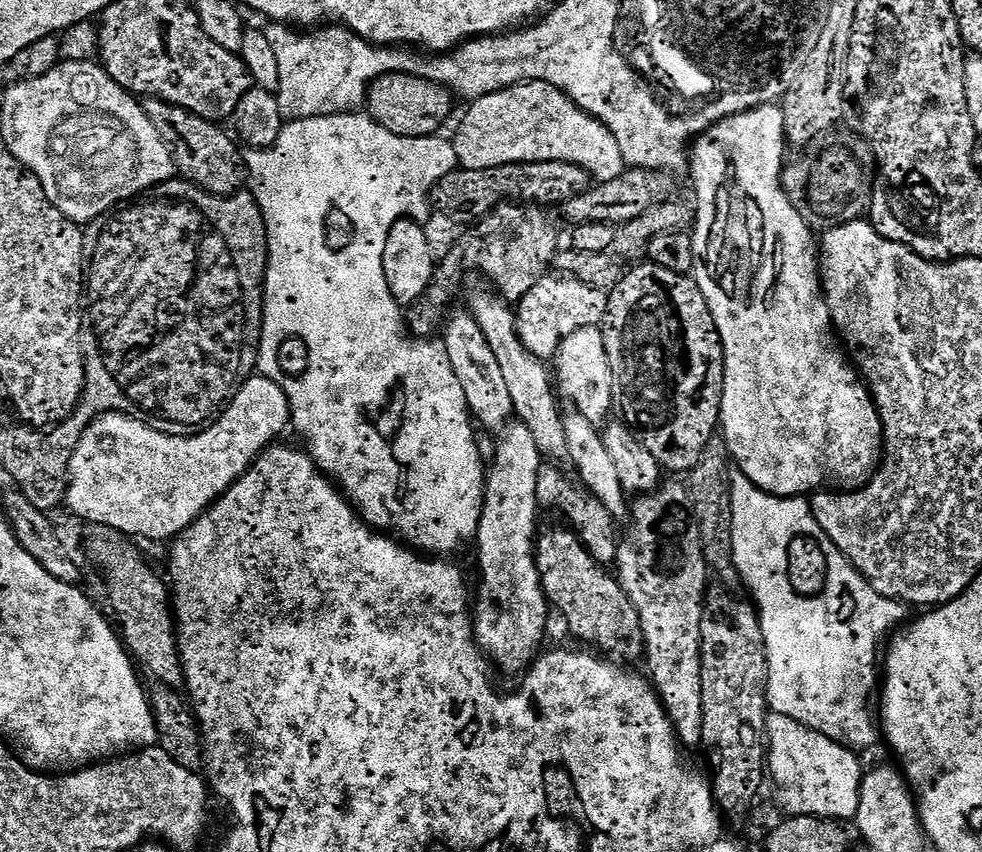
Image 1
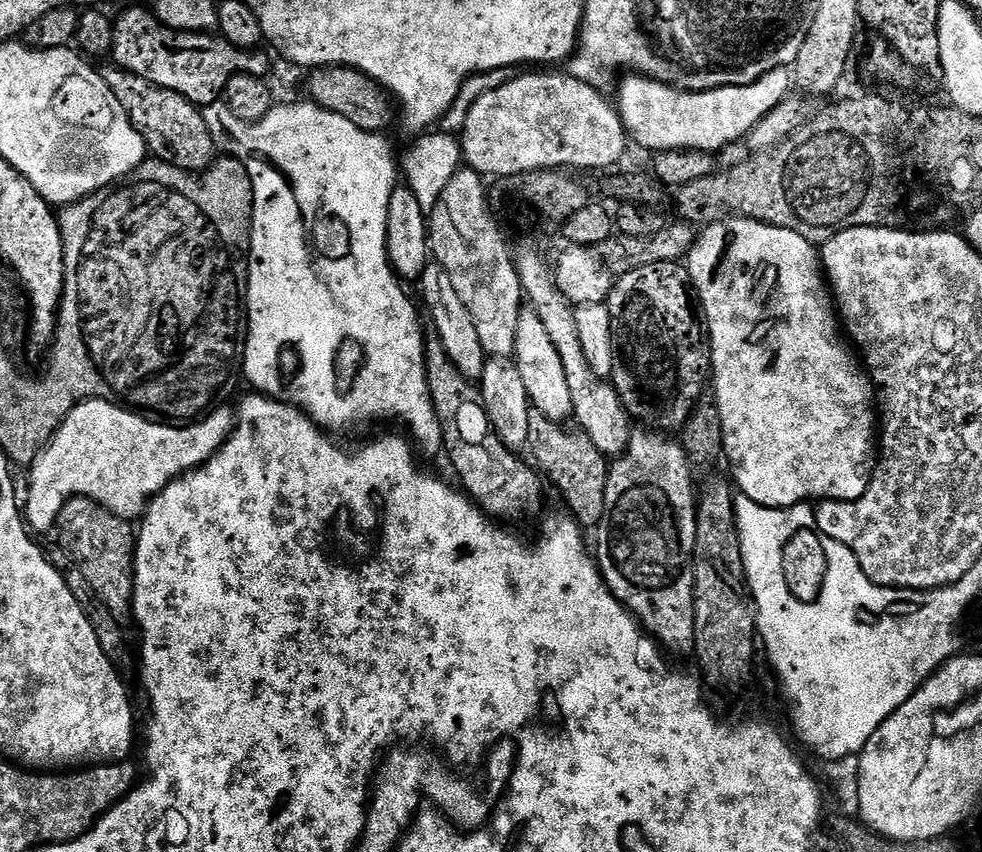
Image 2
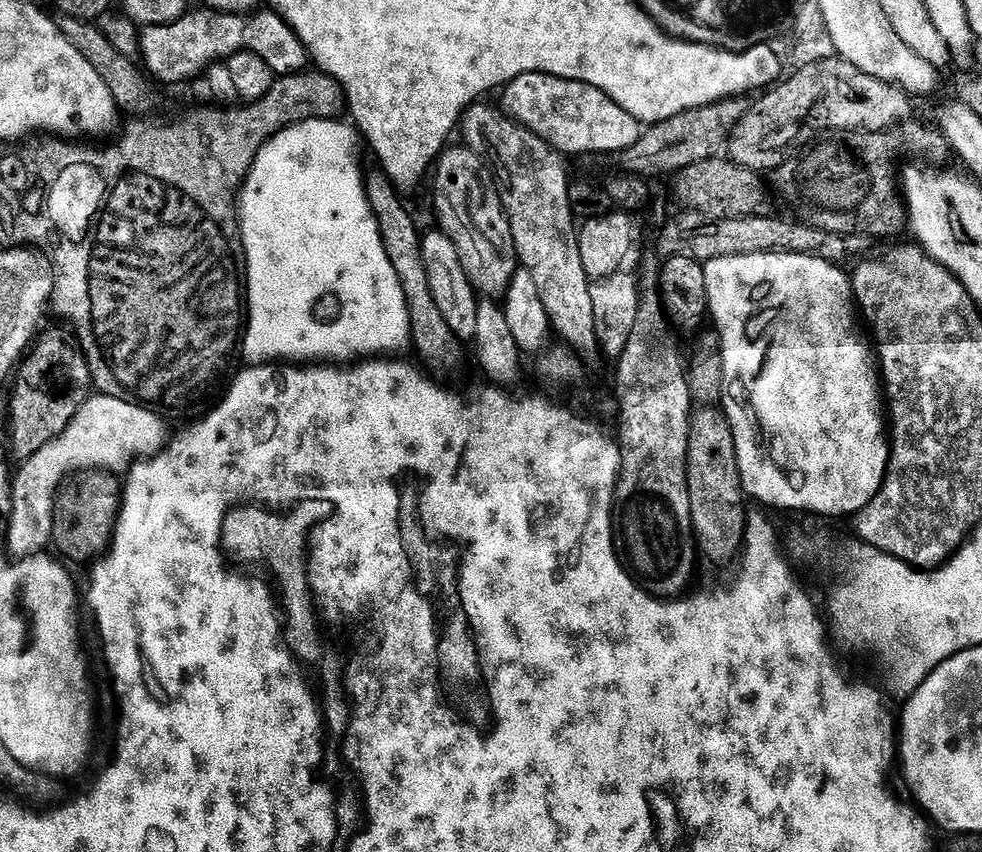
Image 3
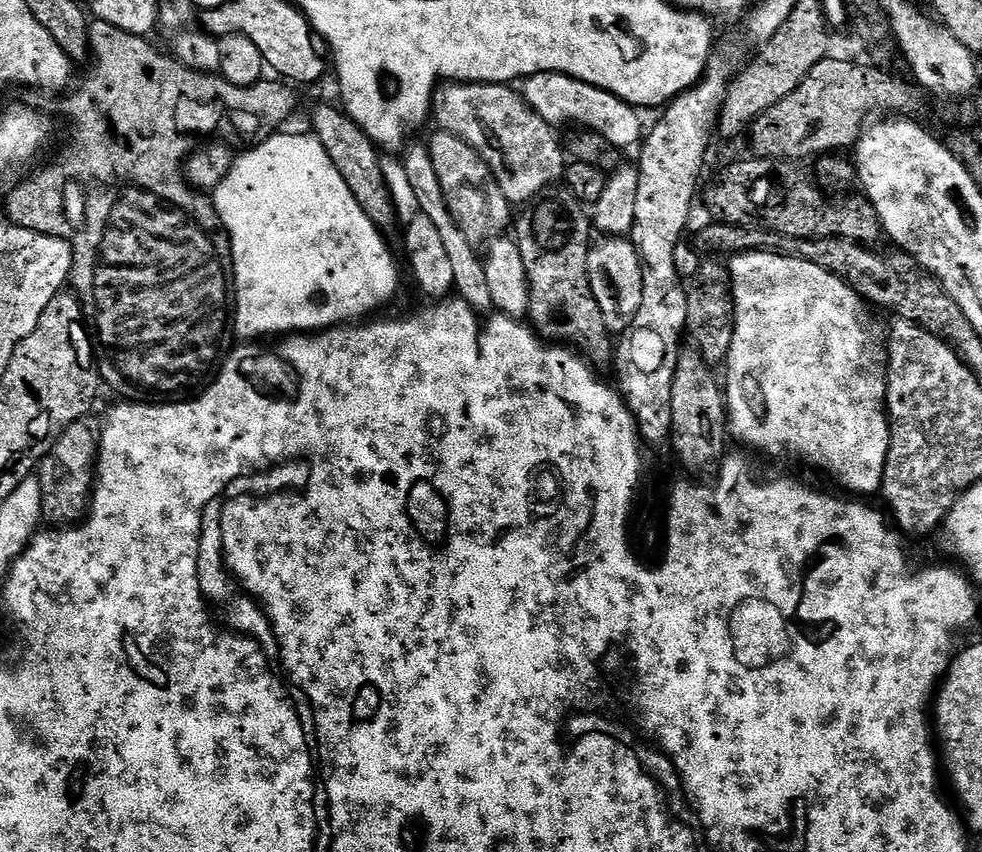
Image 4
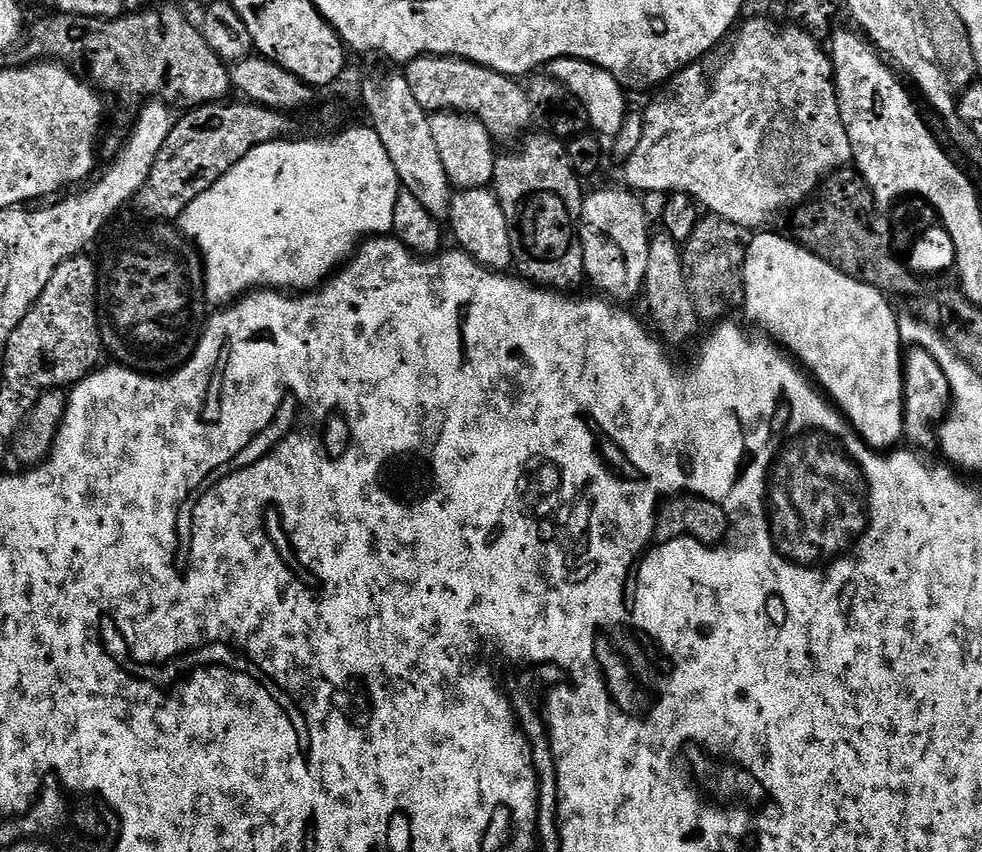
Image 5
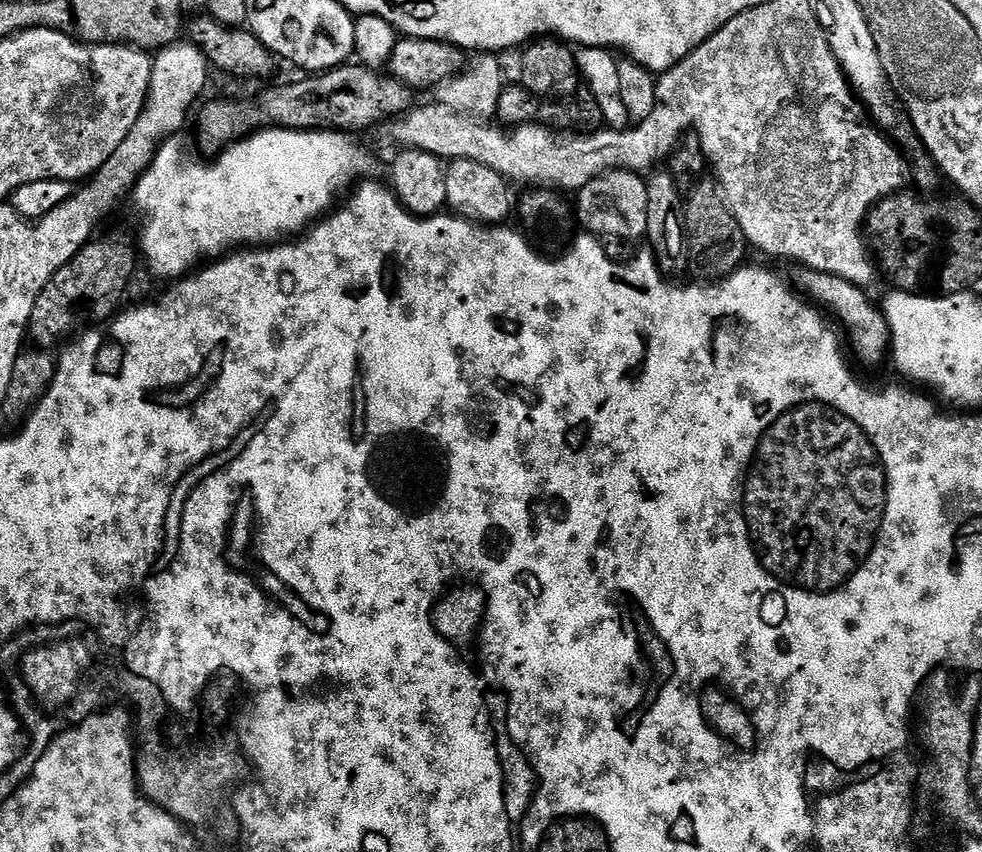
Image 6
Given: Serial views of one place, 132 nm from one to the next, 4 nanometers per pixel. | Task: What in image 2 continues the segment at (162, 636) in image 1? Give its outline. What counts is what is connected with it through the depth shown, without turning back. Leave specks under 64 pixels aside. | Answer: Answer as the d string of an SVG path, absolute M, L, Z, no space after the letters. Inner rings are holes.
M73 497L64 504L57 520L57 542L67 552L73 567L86 576L87 584L96 590L99 601L116 619L131 613L135 584L136 530L131 521L114 515L107 508L84 497ZM133 527L133 528L132 528Z

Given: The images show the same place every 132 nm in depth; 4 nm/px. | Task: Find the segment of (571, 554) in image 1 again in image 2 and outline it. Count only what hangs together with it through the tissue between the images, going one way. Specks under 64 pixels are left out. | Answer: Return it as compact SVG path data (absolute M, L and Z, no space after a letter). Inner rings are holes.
M432 334L425 339L424 360L428 370L428 388L432 391L432 404L436 407L436 416L444 431L443 447L446 452L448 448L448 460L457 478L464 483L463 491L489 517L500 522L524 520L527 516L538 515L544 508L545 481L541 473L531 463L523 464L516 457L519 455L503 444L481 403L477 385L467 380L462 370L450 362L450 354L446 352L446 346L439 336Z

